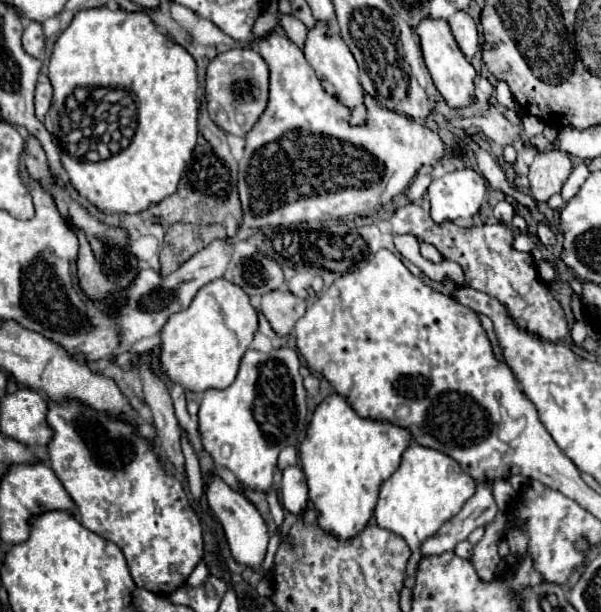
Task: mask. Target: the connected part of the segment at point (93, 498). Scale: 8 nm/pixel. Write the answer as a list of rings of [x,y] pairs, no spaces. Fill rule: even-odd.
[[[48,401],[48,425],[54,429],[54,439],[48,443],[50,467],[74,499],[82,525],[122,549],[136,587],[164,595],[182,587],[202,559],[204,543],[200,519],[192,511],[180,479],[164,469],[152,447],[138,437],[128,423],[88,409],[80,401]],[[170,565],[178,567],[176,575],[168,571]]]

